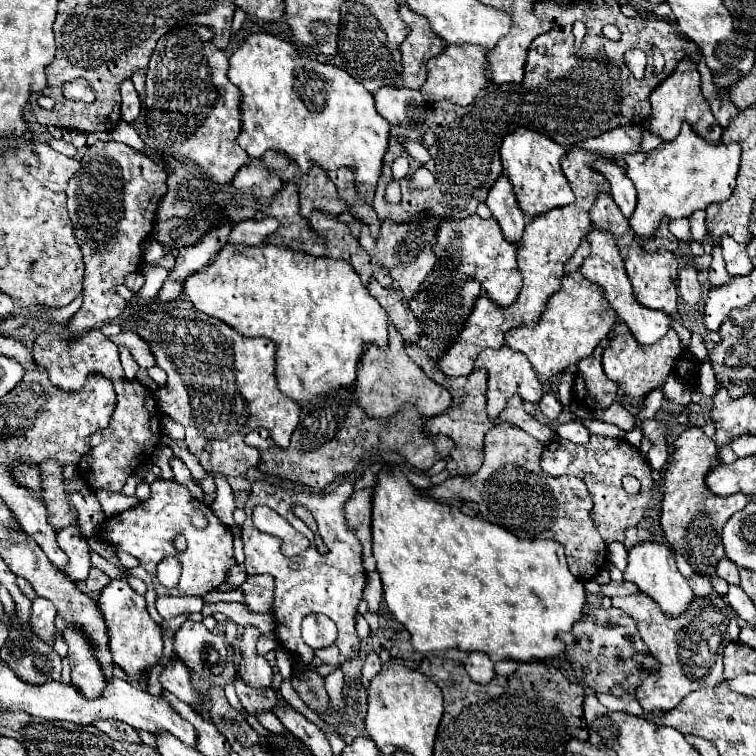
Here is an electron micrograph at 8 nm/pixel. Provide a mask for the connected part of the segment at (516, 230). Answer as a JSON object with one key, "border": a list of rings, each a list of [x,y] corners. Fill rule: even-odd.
{"border":[[[502,172],[498,176],[498,180],[494,182],[494,186],[490,188],[486,204],[492,210],[492,216],[498,220],[498,224],[504,232],[504,238],[520,244],[524,226],[526,226],[526,216],[518,206],[512,182],[508,180],[506,172]]]}

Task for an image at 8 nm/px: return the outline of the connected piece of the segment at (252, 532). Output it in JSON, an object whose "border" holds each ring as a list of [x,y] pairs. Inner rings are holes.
{"border":[[[344,478],[332,492],[322,492],[322,494],[310,494],[308,490],[286,490],[282,486],[274,486],[268,482],[260,482],[252,486],[248,502],[246,502],[246,522],[242,526],[242,542],[244,542],[244,554],[246,554],[246,572],[248,574],[270,574],[274,578],[274,622],[276,622],[276,636],[284,644],[286,650],[294,652],[296,656],[296,676],[292,676],[292,686],[298,692],[298,696],[318,712],[324,712],[330,702],[324,686],[324,678],[314,672],[310,666],[310,660],[314,658],[314,650],[304,644],[300,638],[300,622],[306,614],[320,612],[326,614],[334,624],[338,626],[338,638],[336,646],[340,648],[340,654],[344,654],[348,660],[356,658],[360,652],[360,638],[356,636],[356,612],[358,604],[362,600],[362,592],[366,586],[366,570],[362,566],[362,546],[358,538],[352,534],[352,530],[344,522],[344,504],[352,496],[354,486],[350,478]],[[264,504],[276,510],[280,516],[284,516],[300,534],[304,534],[310,540],[310,548],[298,556],[284,556],[278,548],[276,538],[270,534],[264,534],[254,528],[252,524],[252,508]],[[292,504],[302,504],[306,506],[312,516],[318,522],[318,536],[328,548],[326,554],[322,554],[314,542],[314,532],[290,512]]]}

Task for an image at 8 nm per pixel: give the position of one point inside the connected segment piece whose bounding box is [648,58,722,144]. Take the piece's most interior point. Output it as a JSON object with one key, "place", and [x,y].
{"place":[679,98]}

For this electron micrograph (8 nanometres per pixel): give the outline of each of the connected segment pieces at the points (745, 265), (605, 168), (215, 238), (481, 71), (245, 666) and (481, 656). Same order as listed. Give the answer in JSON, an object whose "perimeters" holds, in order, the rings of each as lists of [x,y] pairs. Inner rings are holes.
{"perimeters":[[[[726,234],[722,236],[720,244],[722,244],[724,260],[726,260],[726,270],[730,276],[744,276],[754,270],[744,244],[738,244],[734,238],[728,238]]],[[[600,154],[600,160],[594,162],[594,170],[602,172],[604,178],[610,182],[612,190],[610,196],[614,198],[614,202],[618,204],[618,208],[622,210],[624,218],[630,218],[630,214],[634,212],[637,204],[637,192],[634,184],[628,180],[628,176],[622,172],[622,168],[614,162],[610,162],[606,156]]],[[[226,222],[220,228],[214,228],[208,234],[204,234],[194,246],[186,246],[186,248],[182,248],[178,252],[176,266],[174,266],[174,270],[170,270],[164,286],[158,292],[158,302],[180,298],[180,294],[182,294],[182,282],[190,274],[194,274],[194,272],[206,268],[208,264],[212,264],[212,260],[216,258],[216,254],[228,242],[228,234],[232,232],[232,226],[234,224]]],[[[448,46],[440,56],[434,56],[428,60],[428,78],[422,84],[420,92],[426,98],[426,102],[436,100],[452,100],[458,106],[468,106],[474,102],[476,94],[488,84],[488,50],[482,46]]],[[[254,626],[244,628],[244,634],[240,638],[242,662],[240,662],[238,672],[242,674],[246,684],[254,688],[266,688],[272,684],[272,666],[264,656],[256,652],[258,636],[260,636],[260,630],[256,630]]],[[[470,652],[464,666],[466,666],[466,672],[470,674],[470,678],[480,684],[486,684],[496,676],[494,662],[486,652]]]]}

